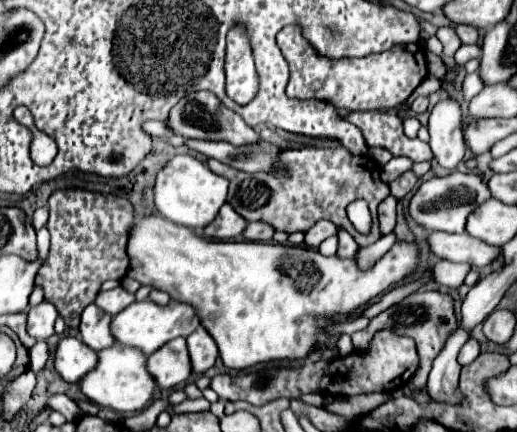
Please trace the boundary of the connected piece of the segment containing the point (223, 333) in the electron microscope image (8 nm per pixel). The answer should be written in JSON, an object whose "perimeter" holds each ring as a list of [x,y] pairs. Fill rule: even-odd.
{"perimeter":[[[142,216],[134,222],[126,246],[130,258],[128,276],[140,284],[148,284],[156,290],[170,294],[172,300],[190,304],[196,308],[200,324],[216,340],[220,358],[228,368],[244,370],[258,362],[268,362],[274,358],[306,358],[316,346],[332,346],[338,336],[324,336],[324,318],[334,314],[350,314],[360,306],[370,302],[374,296],[382,294],[386,288],[404,280],[412,274],[418,260],[418,250],[414,242],[396,242],[390,252],[380,258],[372,270],[362,272],[352,258],[340,260],[338,256],[322,256],[310,248],[284,246],[284,244],[264,244],[264,242],[220,242],[206,240],[194,230],[178,226],[162,216]],[[312,270],[318,274],[318,282],[312,286]]]}

